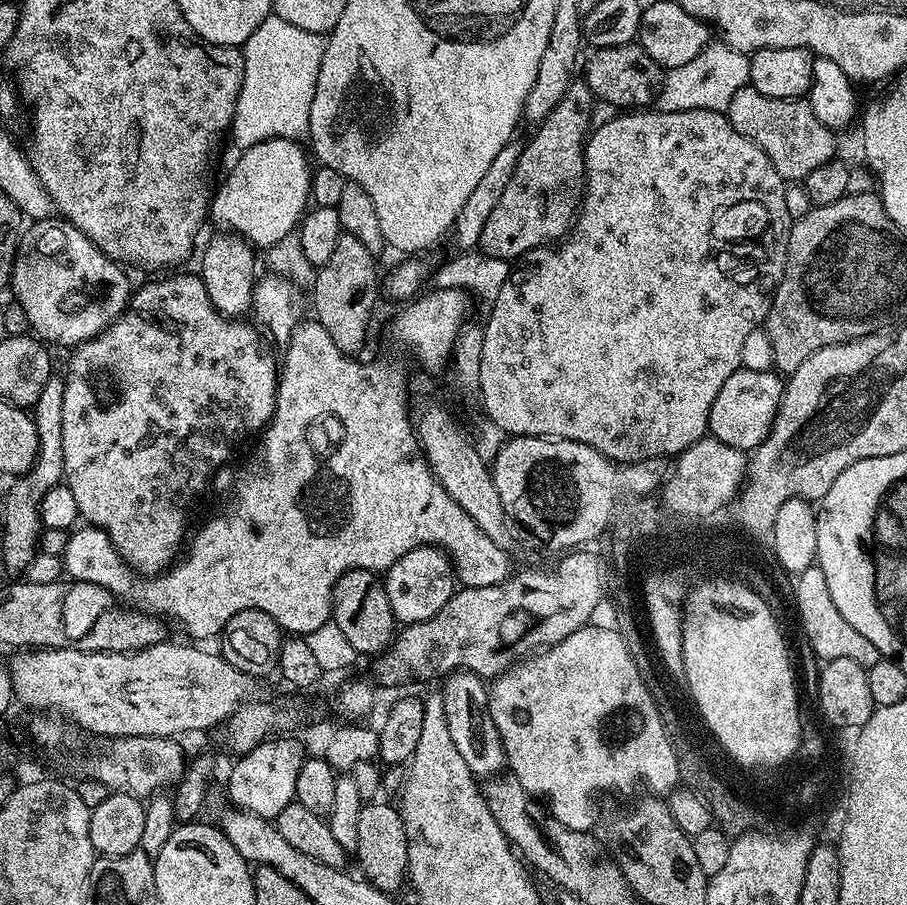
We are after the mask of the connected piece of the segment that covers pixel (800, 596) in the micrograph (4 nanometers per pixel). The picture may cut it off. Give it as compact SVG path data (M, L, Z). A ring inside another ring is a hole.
M818 566L807 568L799 573L796 580L796 612L800 615L800 624L804 627L804 636L812 647L812 652L820 656L821 661L833 660L834 658L850 658L868 669L874 666L874 662L882 659L879 650L870 642L870 638L862 638L846 618L834 606L834 598L830 598L830 586L826 586L826 574Z

